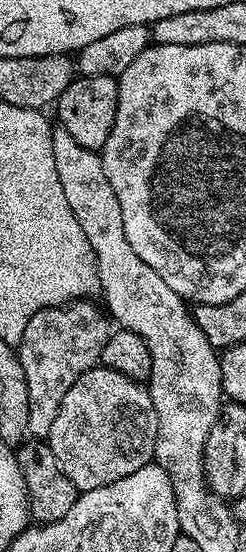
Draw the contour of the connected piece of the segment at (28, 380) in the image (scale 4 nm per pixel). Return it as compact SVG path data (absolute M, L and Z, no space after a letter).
M80 300L77 302L68 302L62 306L48 306L45 310L38 310L29 320L29 324L25 324L25 336L19 337L17 353L21 360L21 368L25 368L25 384L29 384L29 424L27 425L27 433L30 437L46 439L49 428L53 428L53 420L57 420L57 408L61 408L61 400L65 396L65 392L69 392L69 388L73 388L73 384L77 384L77 380L85 371L92 370L94 366L100 365L101 348L105 348L109 333L109 327L107 327L109 318L98 305L95 307L93 303L94 301L91 300Z

